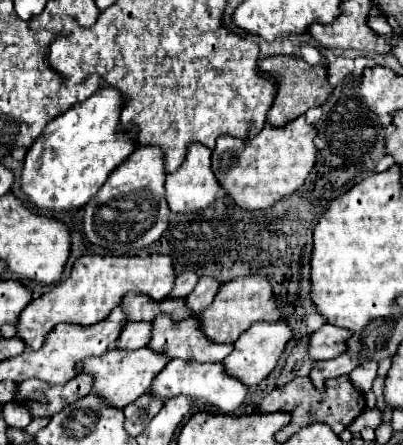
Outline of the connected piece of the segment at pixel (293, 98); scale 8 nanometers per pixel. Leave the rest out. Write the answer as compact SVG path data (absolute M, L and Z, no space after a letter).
M277 55L279 63L273 63L269 67L263 65L263 61L259 63L259 73L271 77L271 71L273 71L273 77L277 81L277 91L275 91L275 101L267 113L267 123L271 127L285 127L287 121L293 121L297 119L299 115L303 115L307 109L311 107L319 107L327 101L329 93L331 93L331 85L327 83L327 69L323 65L307 65L301 57L297 55Z

